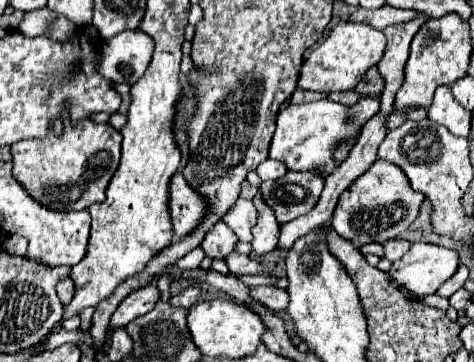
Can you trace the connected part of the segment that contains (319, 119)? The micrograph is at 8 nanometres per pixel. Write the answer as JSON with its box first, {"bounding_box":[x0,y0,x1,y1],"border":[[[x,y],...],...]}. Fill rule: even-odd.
{"bounding_box":[269,98,379,178],"border":[[[327,98],[311,104],[301,104],[301,106],[289,104],[277,116],[277,130],[271,140],[269,158],[285,162],[289,170],[313,172],[321,178],[327,178],[337,168],[335,152],[341,148],[341,144],[349,140],[357,140],[363,124],[378,113],[379,108],[379,98],[361,98],[352,106],[337,104]]]}

